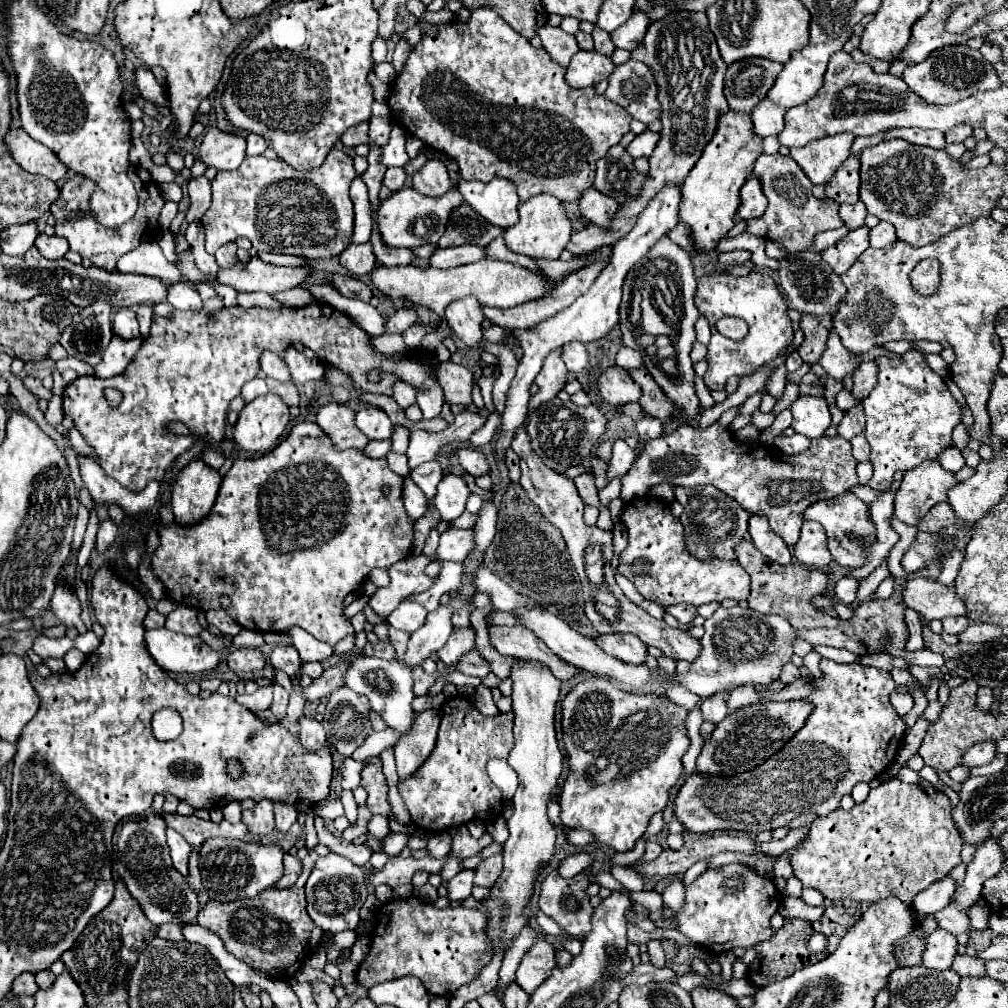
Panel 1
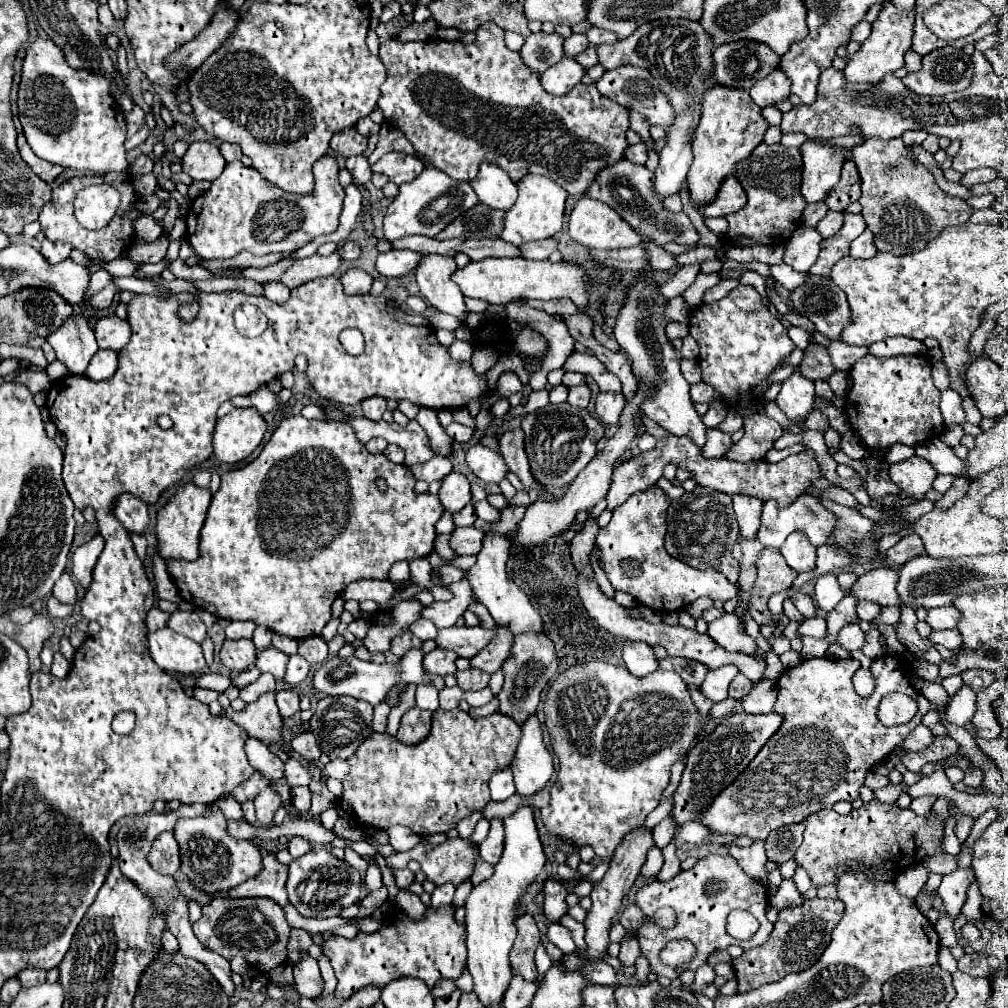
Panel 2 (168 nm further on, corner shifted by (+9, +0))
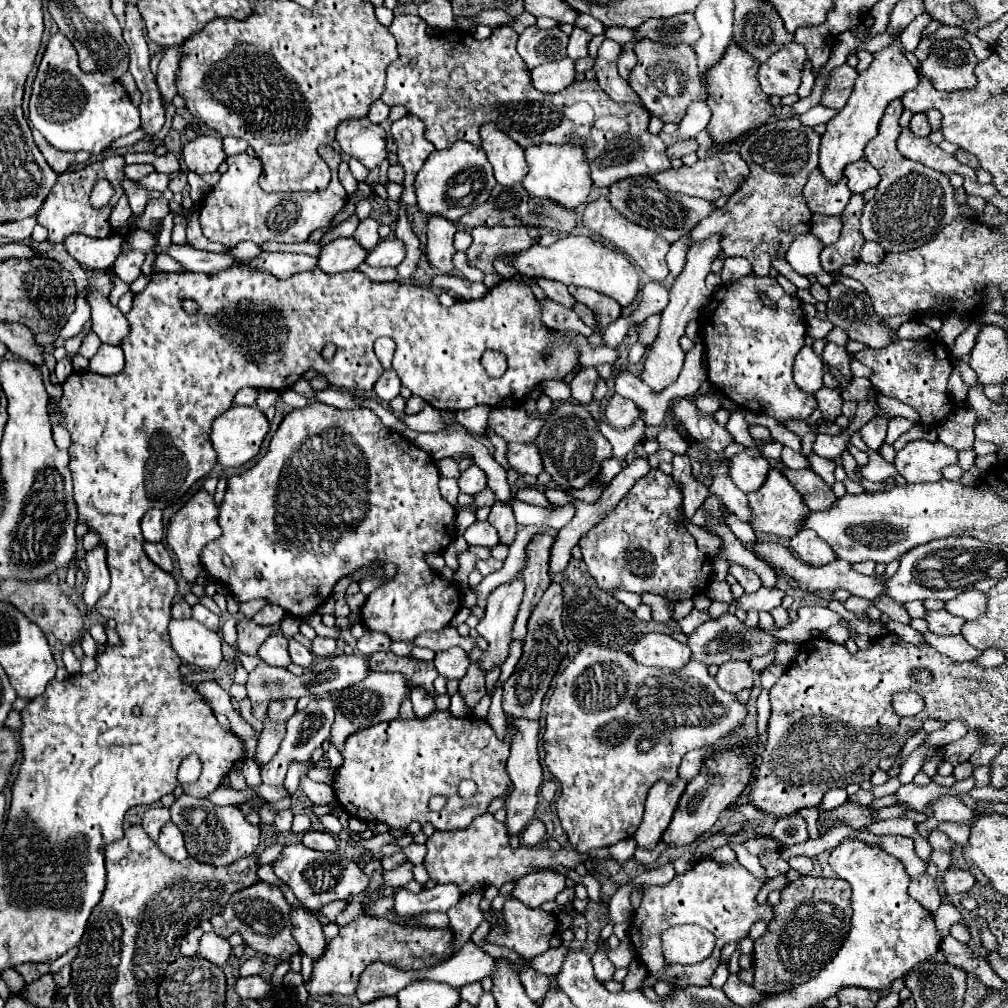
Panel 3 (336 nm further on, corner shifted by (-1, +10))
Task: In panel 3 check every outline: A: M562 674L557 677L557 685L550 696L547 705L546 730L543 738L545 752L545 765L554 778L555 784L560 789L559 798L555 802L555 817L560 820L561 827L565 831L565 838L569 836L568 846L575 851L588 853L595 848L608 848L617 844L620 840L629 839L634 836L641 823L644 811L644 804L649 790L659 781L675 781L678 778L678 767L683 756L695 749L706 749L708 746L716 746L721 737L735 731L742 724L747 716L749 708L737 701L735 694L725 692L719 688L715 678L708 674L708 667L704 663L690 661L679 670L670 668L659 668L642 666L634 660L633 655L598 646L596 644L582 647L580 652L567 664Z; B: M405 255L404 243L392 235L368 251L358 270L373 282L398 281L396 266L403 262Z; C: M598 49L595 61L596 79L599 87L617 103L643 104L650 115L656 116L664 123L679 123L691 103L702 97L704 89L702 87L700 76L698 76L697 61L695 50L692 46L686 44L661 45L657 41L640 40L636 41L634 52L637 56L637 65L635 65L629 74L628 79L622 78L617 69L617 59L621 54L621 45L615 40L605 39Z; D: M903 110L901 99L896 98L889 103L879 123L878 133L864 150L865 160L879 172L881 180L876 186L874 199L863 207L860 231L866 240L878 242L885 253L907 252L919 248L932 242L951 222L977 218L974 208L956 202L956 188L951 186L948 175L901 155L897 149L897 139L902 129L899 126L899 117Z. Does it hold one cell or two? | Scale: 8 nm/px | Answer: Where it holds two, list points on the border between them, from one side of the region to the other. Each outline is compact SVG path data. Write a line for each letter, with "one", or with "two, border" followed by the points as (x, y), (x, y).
A: one
B: two, border (364, 261), (373, 266), (395, 267)
C: two, border (628, 79), (630, 87), (642, 103)
D: one

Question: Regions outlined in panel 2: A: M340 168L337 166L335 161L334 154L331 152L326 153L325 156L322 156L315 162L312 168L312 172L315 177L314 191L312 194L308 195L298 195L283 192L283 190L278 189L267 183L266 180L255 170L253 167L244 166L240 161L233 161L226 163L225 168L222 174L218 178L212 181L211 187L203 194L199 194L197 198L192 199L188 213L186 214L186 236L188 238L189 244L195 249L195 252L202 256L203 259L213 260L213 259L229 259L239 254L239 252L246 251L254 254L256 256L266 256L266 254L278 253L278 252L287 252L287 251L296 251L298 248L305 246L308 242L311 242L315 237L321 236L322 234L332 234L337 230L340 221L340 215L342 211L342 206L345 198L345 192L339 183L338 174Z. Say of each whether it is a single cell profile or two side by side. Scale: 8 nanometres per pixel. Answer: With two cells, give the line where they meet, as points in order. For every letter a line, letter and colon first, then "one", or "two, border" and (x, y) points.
A: one

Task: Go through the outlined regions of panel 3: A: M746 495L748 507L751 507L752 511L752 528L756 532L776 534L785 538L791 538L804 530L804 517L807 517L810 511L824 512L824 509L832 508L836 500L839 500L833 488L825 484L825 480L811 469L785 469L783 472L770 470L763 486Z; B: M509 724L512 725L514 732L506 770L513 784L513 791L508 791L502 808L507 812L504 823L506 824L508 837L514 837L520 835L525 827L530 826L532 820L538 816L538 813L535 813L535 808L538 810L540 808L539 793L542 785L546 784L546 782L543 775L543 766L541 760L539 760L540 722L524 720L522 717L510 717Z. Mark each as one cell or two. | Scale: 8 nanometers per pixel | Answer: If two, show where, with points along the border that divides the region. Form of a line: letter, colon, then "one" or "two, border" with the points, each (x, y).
A: two, border (781, 473), (797, 490), (803, 502), (810, 510)
B: one

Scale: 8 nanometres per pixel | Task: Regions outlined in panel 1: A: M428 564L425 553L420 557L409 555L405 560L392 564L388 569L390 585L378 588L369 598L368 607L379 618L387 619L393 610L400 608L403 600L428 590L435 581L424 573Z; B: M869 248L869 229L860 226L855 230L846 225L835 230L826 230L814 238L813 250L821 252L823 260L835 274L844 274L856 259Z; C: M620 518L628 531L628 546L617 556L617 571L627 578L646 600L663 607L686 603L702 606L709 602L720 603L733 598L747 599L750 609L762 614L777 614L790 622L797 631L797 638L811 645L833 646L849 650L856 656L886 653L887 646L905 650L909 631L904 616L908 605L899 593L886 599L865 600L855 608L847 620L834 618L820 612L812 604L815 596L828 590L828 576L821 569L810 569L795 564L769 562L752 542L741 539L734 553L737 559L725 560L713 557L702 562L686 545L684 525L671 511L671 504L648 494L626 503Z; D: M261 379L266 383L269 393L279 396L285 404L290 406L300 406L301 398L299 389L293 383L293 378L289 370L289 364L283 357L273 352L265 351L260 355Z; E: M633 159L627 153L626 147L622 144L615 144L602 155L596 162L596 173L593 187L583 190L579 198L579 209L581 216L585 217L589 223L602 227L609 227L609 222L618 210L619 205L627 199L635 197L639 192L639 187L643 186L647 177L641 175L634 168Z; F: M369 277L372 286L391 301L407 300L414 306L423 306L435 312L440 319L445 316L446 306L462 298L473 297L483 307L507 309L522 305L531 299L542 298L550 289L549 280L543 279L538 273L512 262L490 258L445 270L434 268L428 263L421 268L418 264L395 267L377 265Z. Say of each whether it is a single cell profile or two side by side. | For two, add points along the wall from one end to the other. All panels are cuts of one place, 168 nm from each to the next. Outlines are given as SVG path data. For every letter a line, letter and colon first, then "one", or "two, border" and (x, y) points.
A: one
B: two, border (850, 231), (829, 245), (821, 253)
C: two, border (737, 559), (737, 562), (750, 578), (747, 599)
D: two, border (262, 374), (264, 373), (279, 381), (292, 382)
E: two, border (593, 187), (610, 195), (619, 204)
F: one

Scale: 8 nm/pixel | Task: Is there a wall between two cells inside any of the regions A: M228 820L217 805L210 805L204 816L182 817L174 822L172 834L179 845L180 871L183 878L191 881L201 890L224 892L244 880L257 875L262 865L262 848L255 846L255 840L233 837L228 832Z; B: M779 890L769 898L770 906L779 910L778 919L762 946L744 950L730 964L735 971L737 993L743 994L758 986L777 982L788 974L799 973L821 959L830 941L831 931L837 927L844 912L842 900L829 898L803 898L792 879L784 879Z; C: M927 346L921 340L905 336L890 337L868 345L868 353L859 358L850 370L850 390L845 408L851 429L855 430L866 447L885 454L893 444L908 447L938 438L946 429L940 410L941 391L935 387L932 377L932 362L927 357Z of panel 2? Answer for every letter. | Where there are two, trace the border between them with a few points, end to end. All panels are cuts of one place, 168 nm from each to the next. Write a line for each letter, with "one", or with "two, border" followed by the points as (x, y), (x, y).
A: one
B: two, border (804, 898), (799, 904), (786, 906), (779, 911)
C: two, border (868, 353), (876, 357), (890, 357), (901, 354), (924, 355)

